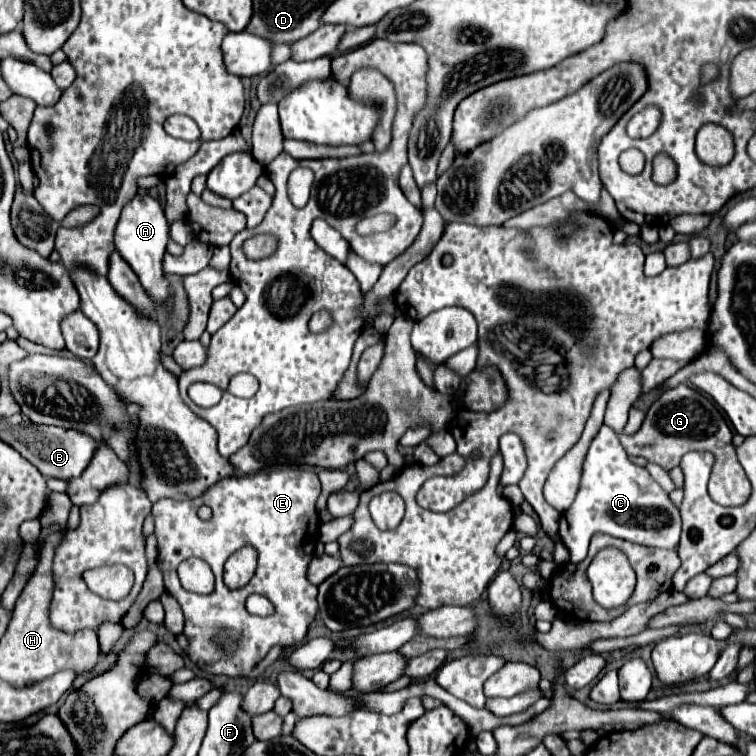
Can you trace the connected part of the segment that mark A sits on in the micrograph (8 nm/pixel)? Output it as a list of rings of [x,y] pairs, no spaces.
[[[138,192],[124,206],[118,226],[116,226],[116,234],[114,234],[114,244],[116,244],[118,254],[130,264],[130,268],[136,272],[142,286],[150,294],[150,298],[158,304],[166,304],[168,300],[168,280],[162,274],[162,256],[168,244],[168,228],[170,228],[168,220],[158,200],[154,200],[152,196],[144,192]]]

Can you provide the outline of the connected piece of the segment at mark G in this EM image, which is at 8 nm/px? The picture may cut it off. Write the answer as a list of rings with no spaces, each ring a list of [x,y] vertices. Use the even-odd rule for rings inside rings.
[[[680,384],[674,390],[664,392],[648,410],[642,428],[632,434],[618,434],[624,450],[632,456],[642,456],[648,462],[662,466],[664,470],[672,470],[678,466],[680,458],[690,450],[710,450],[716,456],[716,464],[712,468],[712,476],[708,485],[710,498],[722,506],[740,506],[748,500],[752,488],[746,478],[744,468],[738,462],[736,446],[732,444],[732,430],[728,428],[722,410],[708,400],[698,390]]]

